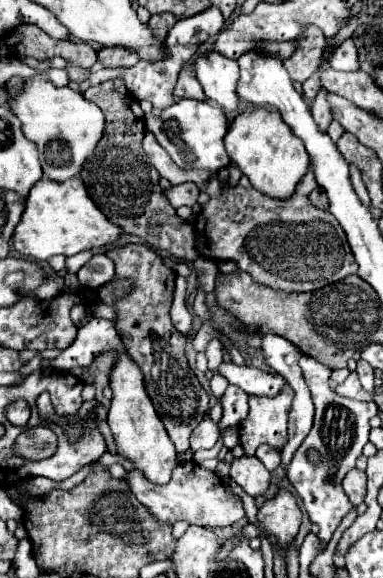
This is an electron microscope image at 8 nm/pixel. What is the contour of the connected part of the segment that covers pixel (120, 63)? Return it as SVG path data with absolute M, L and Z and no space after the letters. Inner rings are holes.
M104 47L98 51L98 57L106 67L130 67L140 61L138 55L134 55L134 51L126 51L126 47Z

